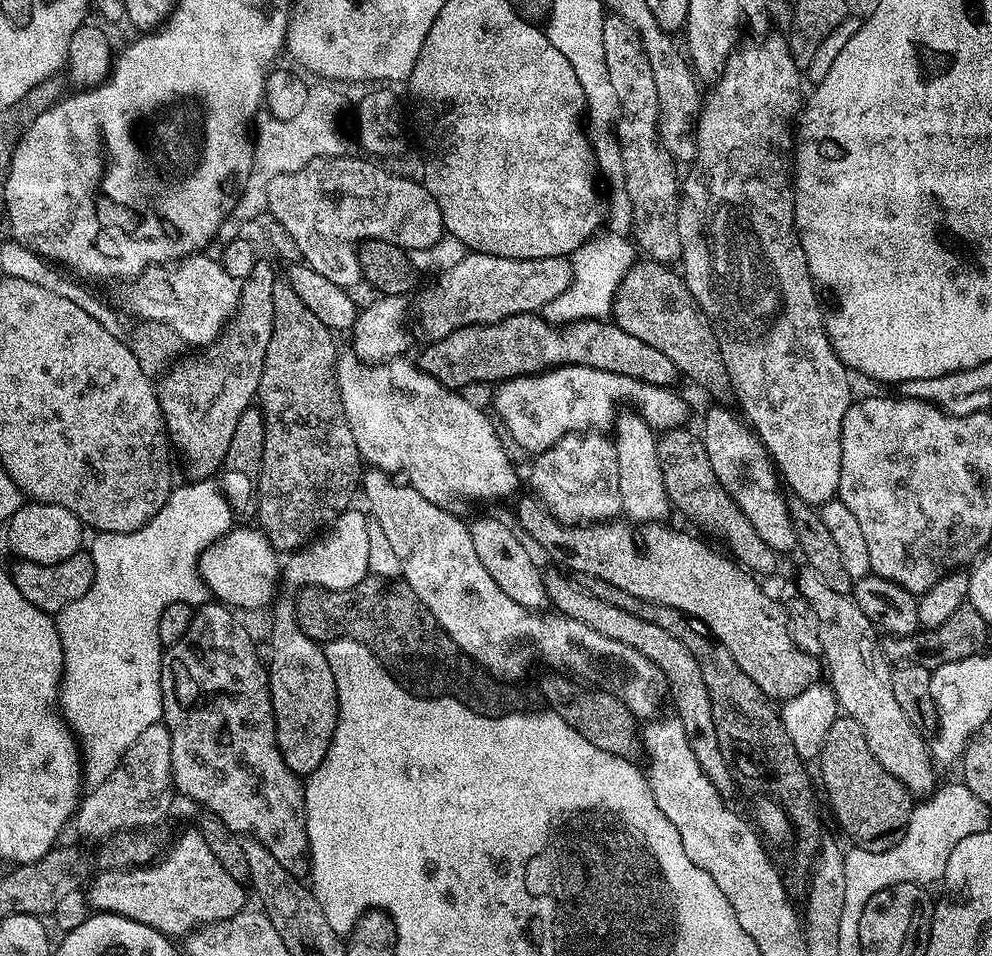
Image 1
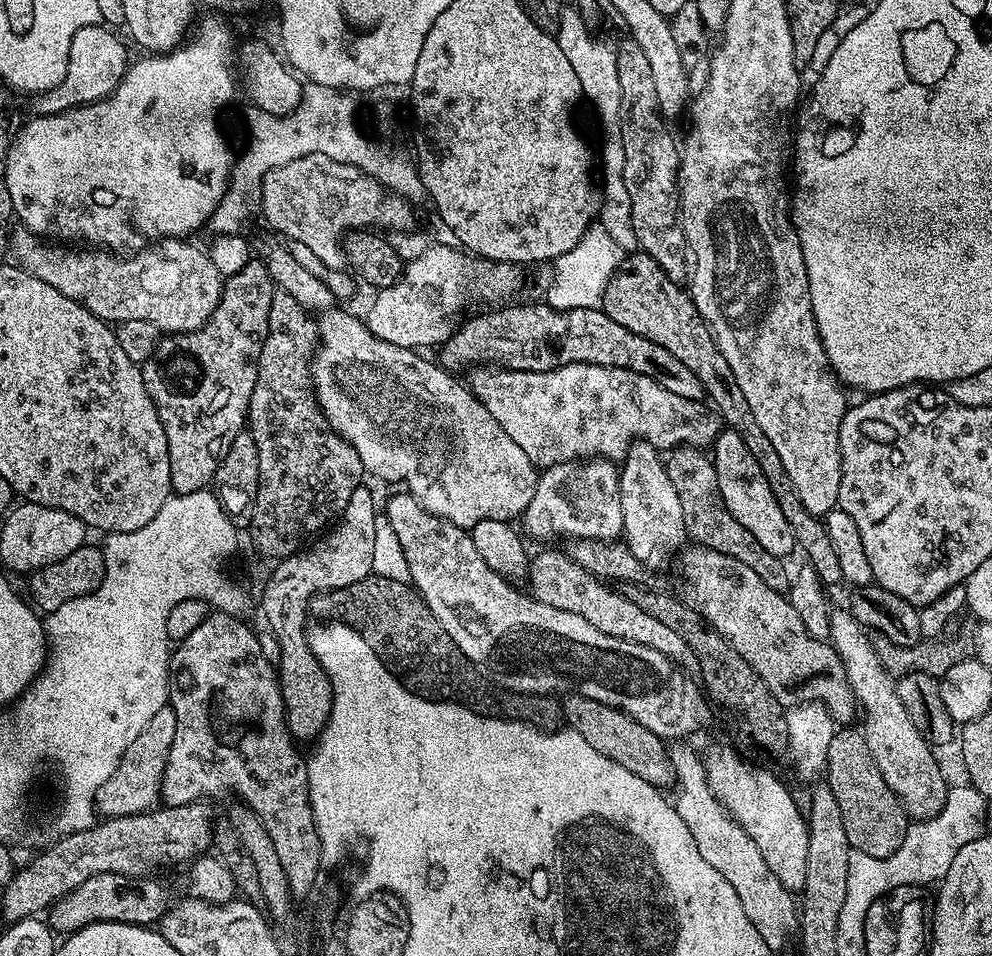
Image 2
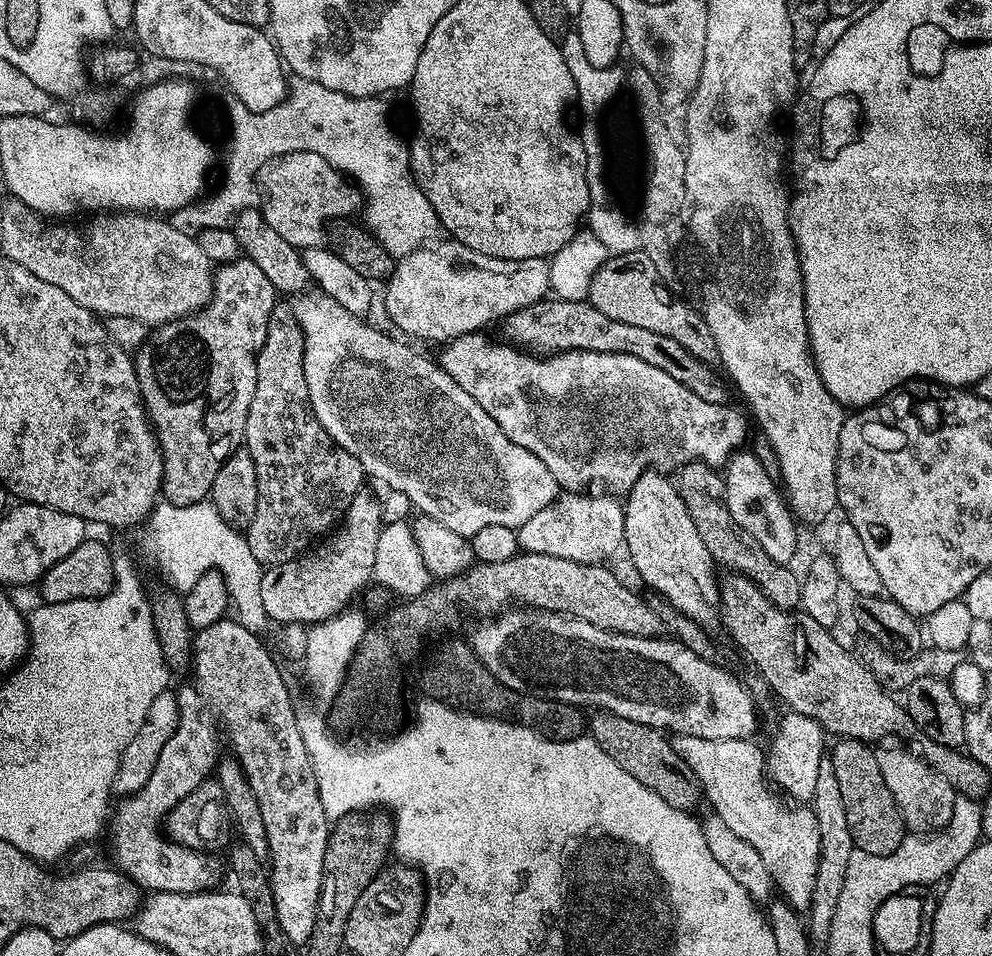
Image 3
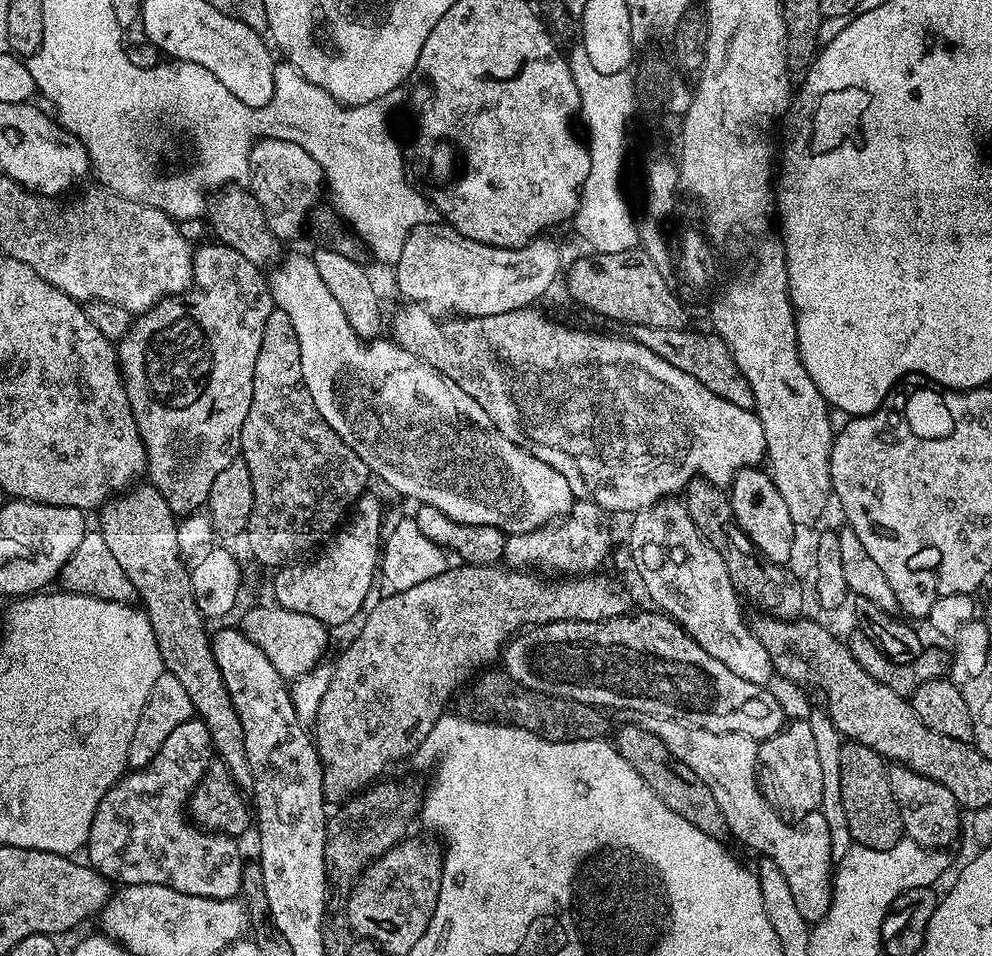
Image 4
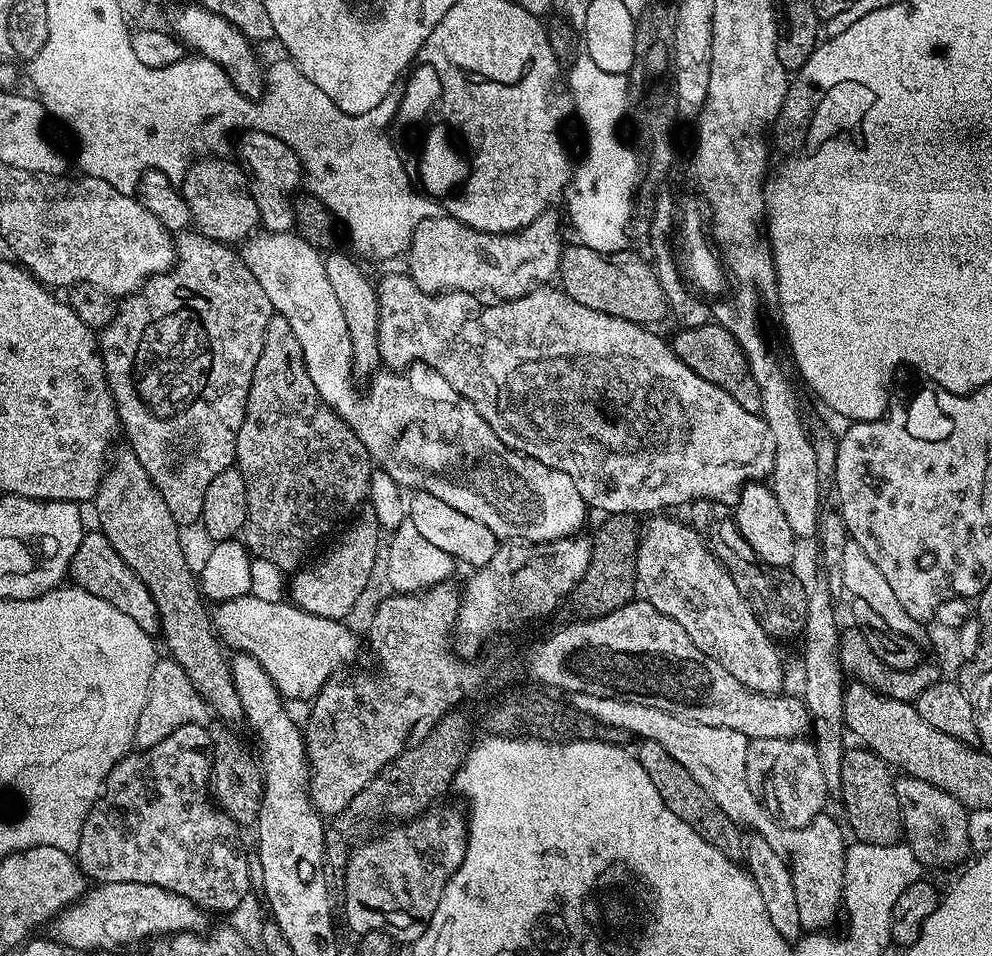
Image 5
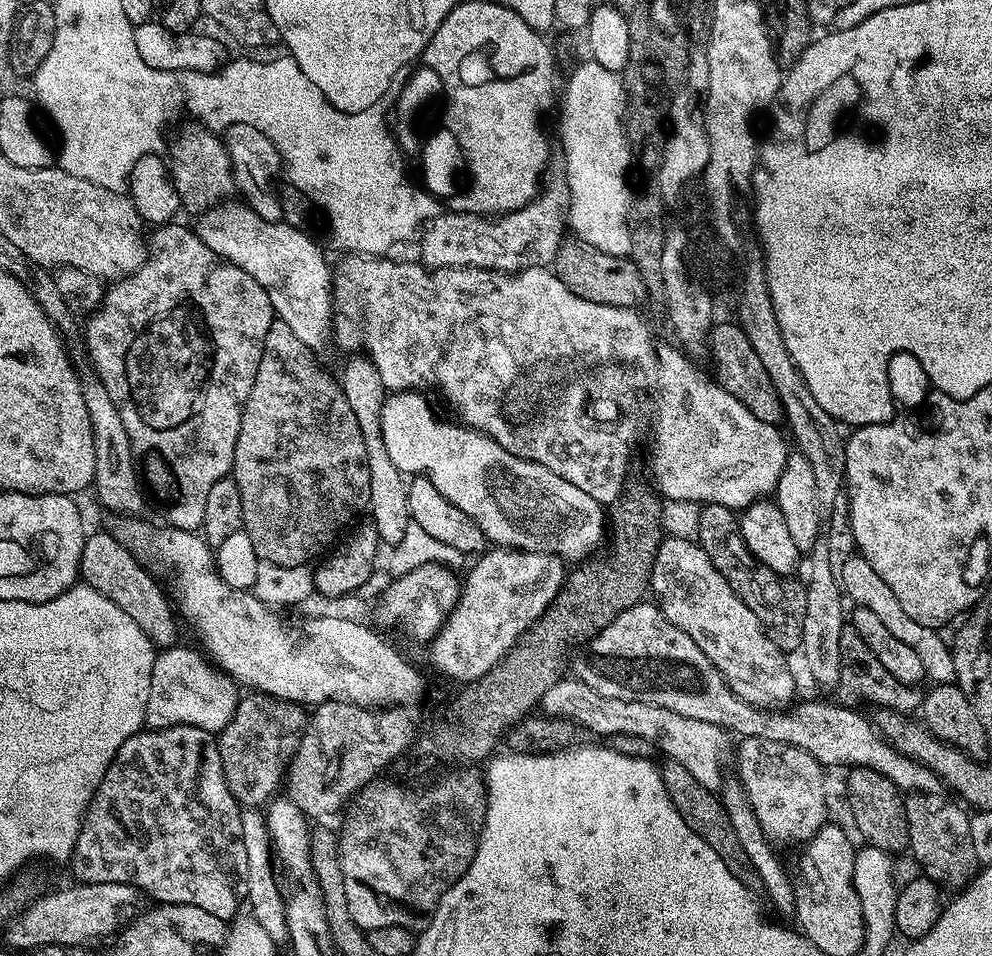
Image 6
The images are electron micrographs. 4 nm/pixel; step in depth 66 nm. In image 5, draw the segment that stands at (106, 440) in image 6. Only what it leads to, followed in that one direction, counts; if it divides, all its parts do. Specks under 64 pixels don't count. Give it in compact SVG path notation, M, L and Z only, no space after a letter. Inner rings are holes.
M131 446L123 447L117 447L111 453L110 463L94 497L96 520L100 523L97 524L98 531L110 542L110 546L114 546L114 550L118 550L122 562L126 562L126 566L130 566L130 570L134 570L134 574L138 574L138 578L146 582L146 590L150 590L150 598L154 598L154 606L158 606L160 636L162 644L164 640L165 646L168 647L167 655L176 660L182 670L186 670L190 682L194 682L198 694L208 704L211 715L215 719L217 716L218 719L225 720L228 724L241 723L244 720L244 711L232 681L232 665L229 657L224 657L225 649L212 627L209 609L204 609L206 601L200 595L197 573L188 565L188 556L180 545L181 525L176 524L170 510L166 510L166 502L162 494L158 494L150 474L146 474L140 457L134 454Z

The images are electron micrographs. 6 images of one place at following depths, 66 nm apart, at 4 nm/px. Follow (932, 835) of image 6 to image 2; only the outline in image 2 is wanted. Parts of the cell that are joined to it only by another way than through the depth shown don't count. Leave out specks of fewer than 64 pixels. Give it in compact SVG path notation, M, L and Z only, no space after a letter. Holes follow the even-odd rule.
M836 606L830 614L828 640L846 670L852 695L862 709L862 731L870 758L874 758L874 766L878 766L882 778L886 778L886 786L894 790L904 811L913 821L930 819L938 814L938 810L942 810L950 781L944 777L932 753L935 752L933 745L920 733L918 726L914 726L910 714L906 714L906 706L902 706L902 698L898 698L896 693L896 680L882 666L872 646L872 636L852 617L847 607Z

